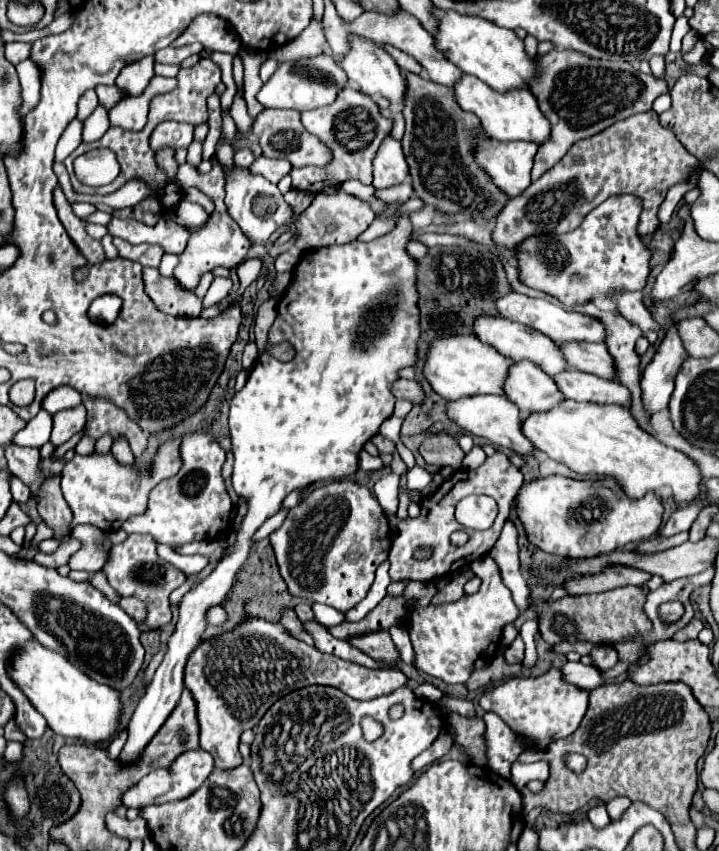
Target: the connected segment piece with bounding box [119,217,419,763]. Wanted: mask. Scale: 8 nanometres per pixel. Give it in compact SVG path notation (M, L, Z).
M401 217L397 227L385 235L385 237L379 237L371 243L347 243L347 245L333 245L333 247L321 247L321 249L315 249L311 253L305 253L303 259L299 261L297 269L295 269L295 285L289 289L289 293L285 293L279 303L277 303L277 319L275 323L271 325L269 329L269 339L267 343L269 345L277 345L281 341L289 341L295 349L297 349L297 355L293 361L289 363L281 363L277 361L275 357L271 357L267 351L263 351L251 373L249 373L249 379L247 379L247 385L231 399L231 413L229 413L229 427L231 427L231 441L233 441L233 455L235 455L235 469L233 469L233 475L231 475L231 481L233 481L233 489L237 491L237 495L243 495L247 497L247 505L249 505L249 511L237 531L237 541L233 545L233 551L231 555L227 555L219 565L217 569L197 587L197 589L191 589L185 593L185 597L181 599L181 605L179 605L179 621L177 621L177 627L175 627L175 633L171 635L169 639L169 649L159 665L159 669L155 671L155 677L151 681L151 685L147 687L147 693L145 697L141 699L139 707L135 709L131 721L129 721L129 739L127 739L127 745L123 747L119 759L123 763L135 763L137 757L141 755L141 751L145 749L145 745L153 739L153 735L159 731L159 727L165 723L165 719L171 715L171 711L177 707L177 701L183 693L183 669L185 669L185 663L187 663L187 657L189 653L201 643L201 637L205 633L205 611L213 605L219 605L223 599L225 599L225 593L231 589L233 585L233 579L235 579L235 573L239 571L239 567L245 563L247 555L249 555L249 549L251 549L251 535L263 525L265 519L269 519L271 515L275 515L281 507L281 501L295 489L305 489L309 485L315 485L315 483L321 483L321 481L327 481L327 479L341 479L341 477L349 477L353 473L359 471L359 453L363 449L363 445L375 437L379 433L379 427L385 419L389 419L393 415L393 407L395 407L395 397L391 393L391 385L393 381L397 379L397 371L403 369L403 367L411 367L415 363L415 353L417 353L417 339L419 339L419 309L417 309L417 289L415 289L415 259L405 251L405 245L409 243L409 235L411 235L411 221L407 217Z

